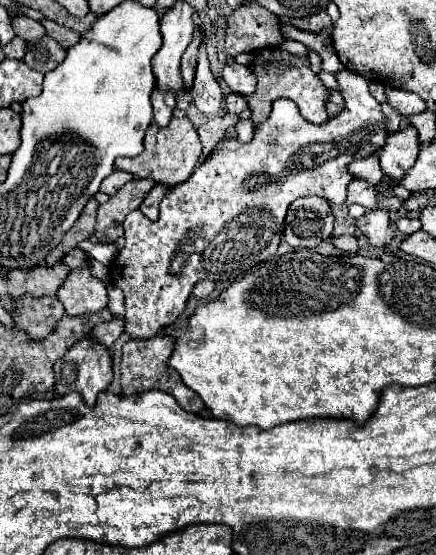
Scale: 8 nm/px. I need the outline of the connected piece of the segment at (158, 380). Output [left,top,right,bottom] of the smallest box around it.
[121,336,205,414]

